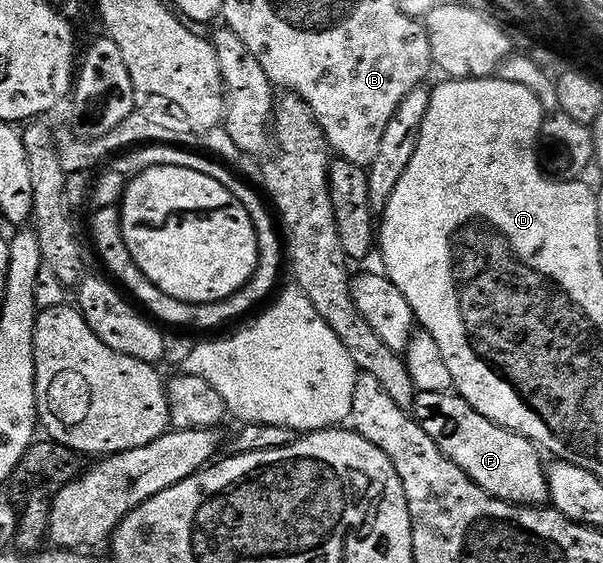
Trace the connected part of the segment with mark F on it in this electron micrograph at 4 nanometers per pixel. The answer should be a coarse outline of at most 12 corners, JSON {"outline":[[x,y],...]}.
{"outline":[[418,391],[412,414],[492,497],[549,500],[539,448],[461,395]]}

